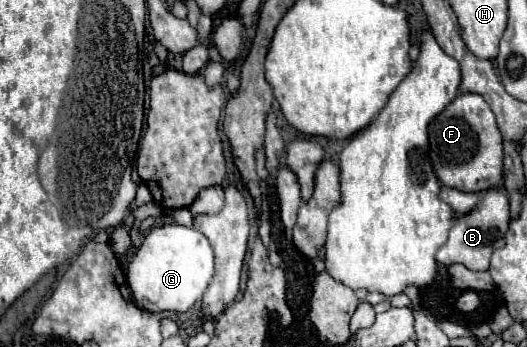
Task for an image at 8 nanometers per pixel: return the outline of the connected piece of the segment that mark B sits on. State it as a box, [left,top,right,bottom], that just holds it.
[436,190,510,272]

